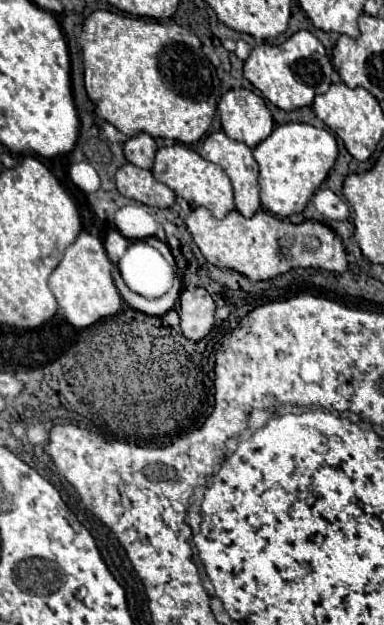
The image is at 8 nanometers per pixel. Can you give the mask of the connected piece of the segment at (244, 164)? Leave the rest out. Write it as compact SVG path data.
M223 130L219 132L213 132L207 136L207 140L203 142L201 146L201 152L199 152L205 160L217 164L223 168L223 172L229 176L233 188L235 188L235 208L243 214L243 216L253 216L257 210L261 210L261 202L259 202L259 184L257 184L257 178L259 178L259 166L253 158L253 150L245 144L245 142L237 142L237 140L231 140Z

